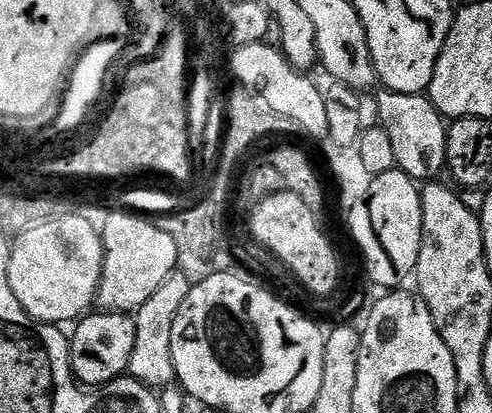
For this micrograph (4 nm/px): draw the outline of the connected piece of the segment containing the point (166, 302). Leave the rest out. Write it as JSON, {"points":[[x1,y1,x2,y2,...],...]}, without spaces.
{"points":[[174,272,167,276,167,280,163,280,163,284,159,284,159,288,155,288,147,304,135,311,135,352,131,352,128,373,144,386,158,388,174,385,177,373,171,356,171,328,175,328,175,316,179,308,183,308,183,300,187,300,190,285,187,276]]}

